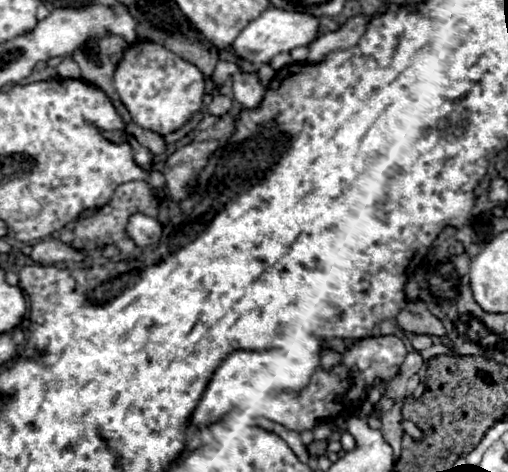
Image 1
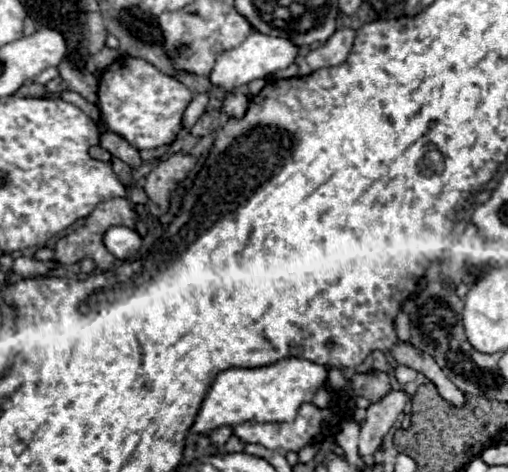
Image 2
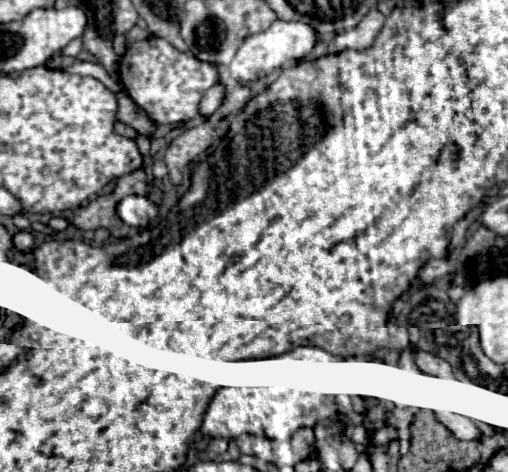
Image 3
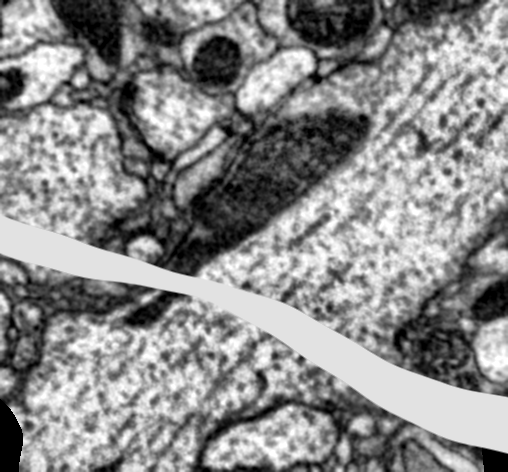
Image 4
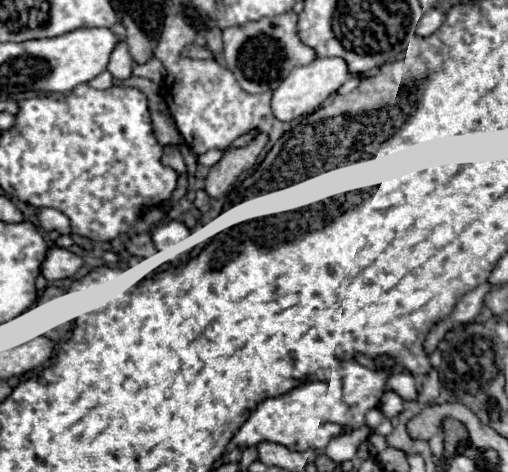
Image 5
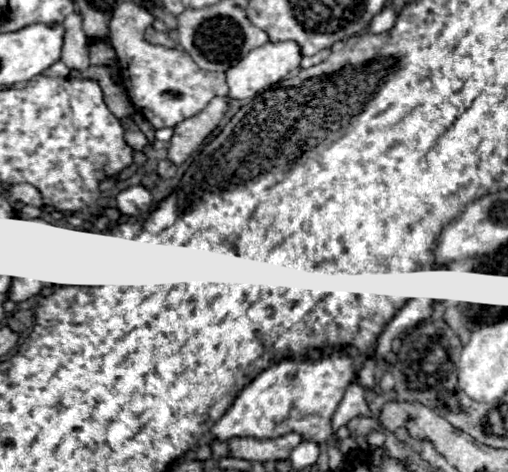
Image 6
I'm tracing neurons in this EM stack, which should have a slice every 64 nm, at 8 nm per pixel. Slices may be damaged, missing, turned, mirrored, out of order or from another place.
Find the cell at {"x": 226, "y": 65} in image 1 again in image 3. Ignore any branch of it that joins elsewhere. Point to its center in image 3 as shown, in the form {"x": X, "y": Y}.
{"x": 213, "y": 98}

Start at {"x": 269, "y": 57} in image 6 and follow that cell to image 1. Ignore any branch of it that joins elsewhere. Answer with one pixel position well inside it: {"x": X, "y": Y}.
{"x": 276, "y": 31}

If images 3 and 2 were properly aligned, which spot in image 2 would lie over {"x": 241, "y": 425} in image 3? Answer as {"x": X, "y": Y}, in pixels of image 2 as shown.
{"x": 239, "y": 412}

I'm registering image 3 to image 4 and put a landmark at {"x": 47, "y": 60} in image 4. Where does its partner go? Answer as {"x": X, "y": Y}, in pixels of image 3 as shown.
{"x": 41, "y": 25}

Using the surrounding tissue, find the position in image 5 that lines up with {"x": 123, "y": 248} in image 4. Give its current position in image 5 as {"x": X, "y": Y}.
{"x": 152, "y": 239}

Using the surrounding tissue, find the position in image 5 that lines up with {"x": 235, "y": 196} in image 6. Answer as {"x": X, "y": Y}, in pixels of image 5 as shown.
{"x": 274, "y": 247}

